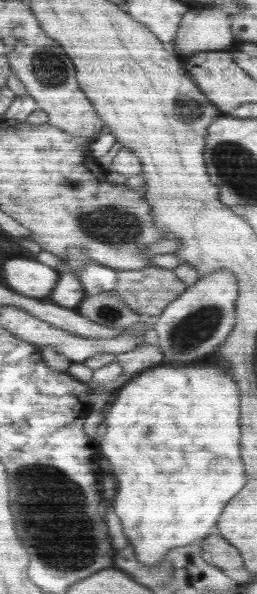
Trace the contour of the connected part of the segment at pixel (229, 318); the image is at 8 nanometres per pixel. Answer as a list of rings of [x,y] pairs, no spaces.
[[[216,270],[213,274],[201,276],[193,286],[187,287],[155,320],[152,332],[163,353],[161,364],[185,366],[208,357],[234,329],[237,297],[238,284],[228,270]]]

